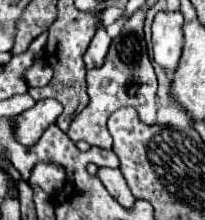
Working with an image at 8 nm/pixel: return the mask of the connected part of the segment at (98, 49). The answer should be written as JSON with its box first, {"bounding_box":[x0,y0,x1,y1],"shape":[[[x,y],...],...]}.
{"bounding_box":[83,28,111,70],"shape":[[[99,28],[97,34],[93,36],[93,40],[91,40],[91,44],[89,44],[85,56],[83,56],[87,70],[99,68],[99,66],[103,64],[103,60],[105,60],[105,56],[107,56],[107,50],[109,50],[109,44],[111,44],[109,34],[105,32],[105,28]]]}

